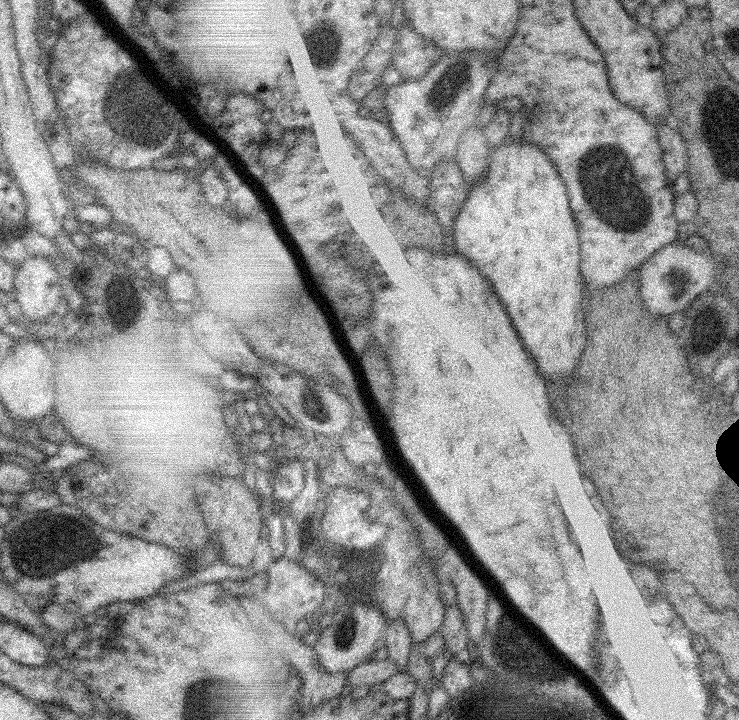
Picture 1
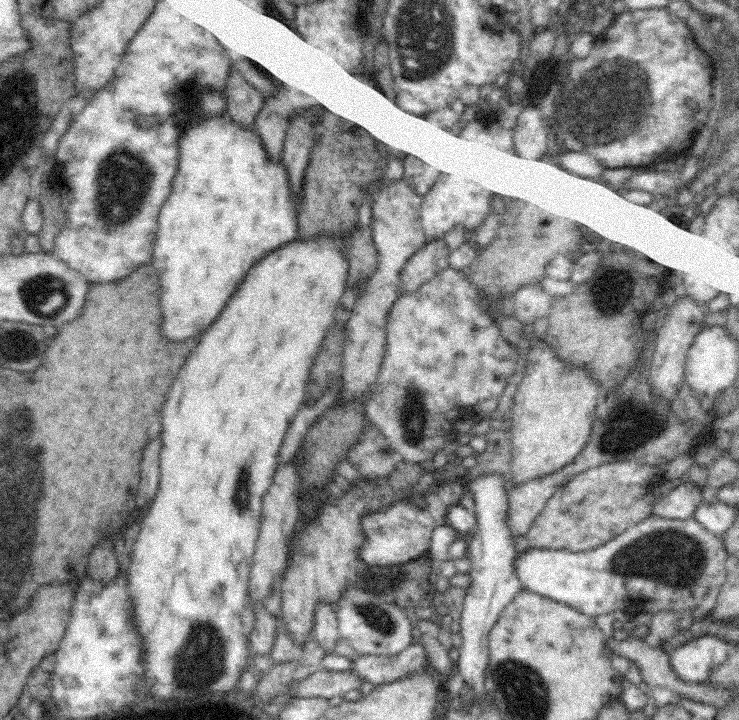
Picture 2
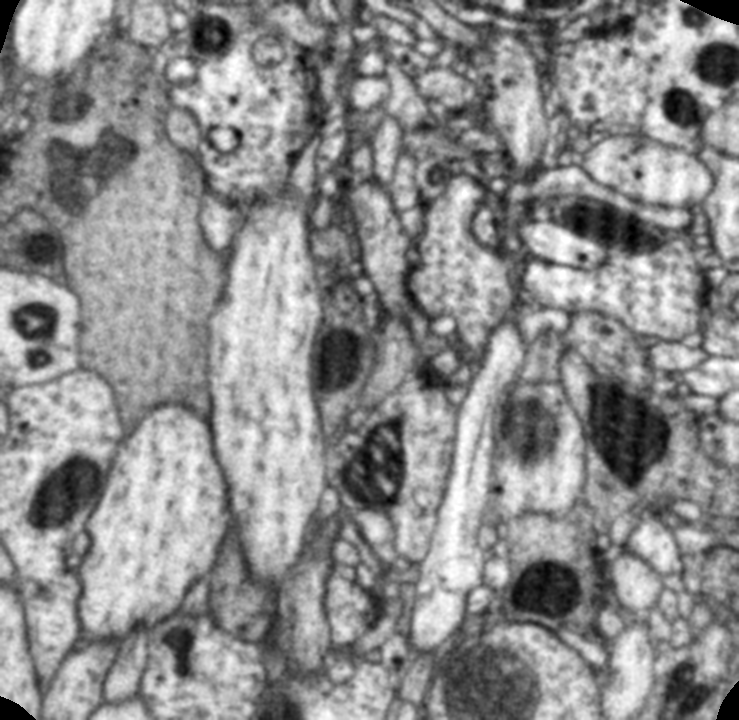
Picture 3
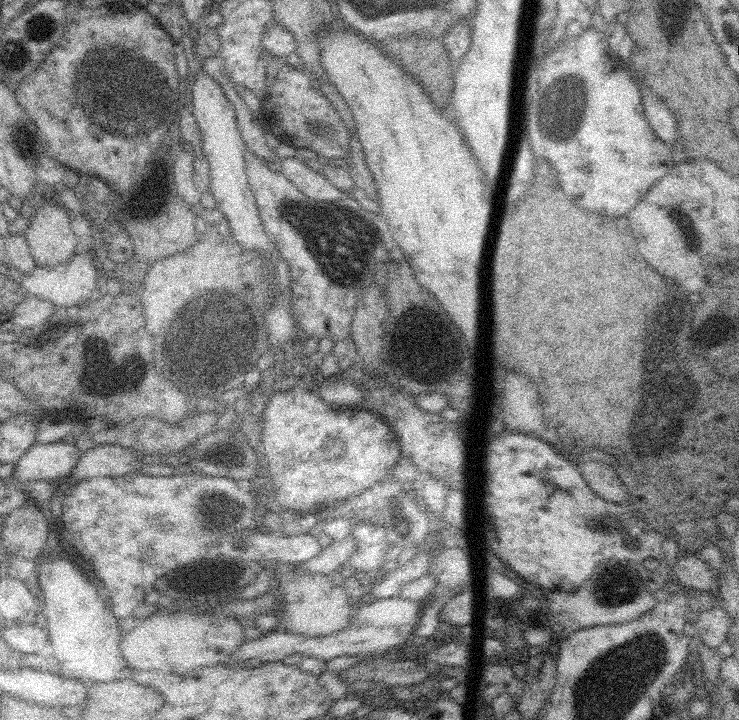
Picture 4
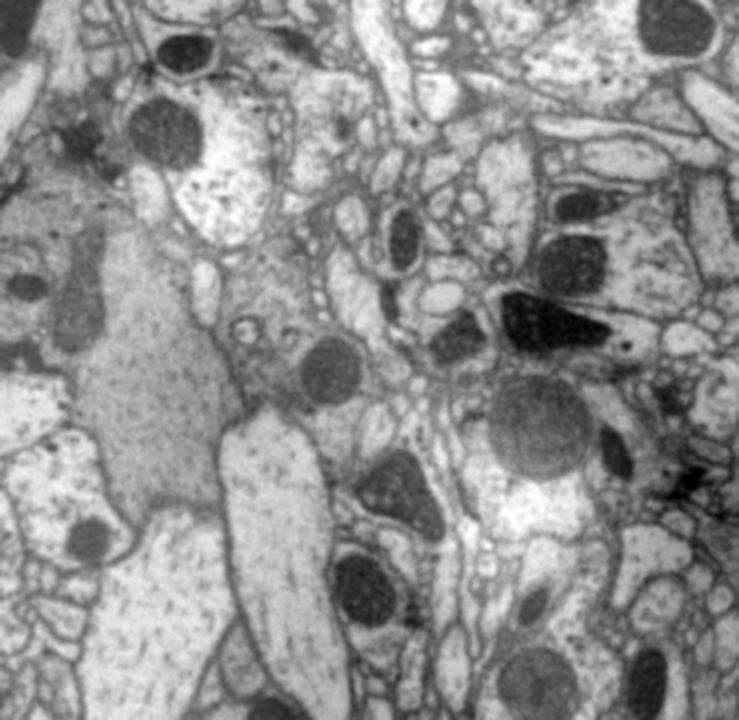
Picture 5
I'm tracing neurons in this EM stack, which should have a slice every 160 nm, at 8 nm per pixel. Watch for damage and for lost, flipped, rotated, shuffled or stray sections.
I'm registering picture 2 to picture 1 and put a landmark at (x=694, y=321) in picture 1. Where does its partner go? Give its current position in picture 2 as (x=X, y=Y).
(x=36, y=337)

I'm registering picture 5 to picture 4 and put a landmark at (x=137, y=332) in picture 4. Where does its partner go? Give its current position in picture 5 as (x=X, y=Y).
(x=603, y=454)

